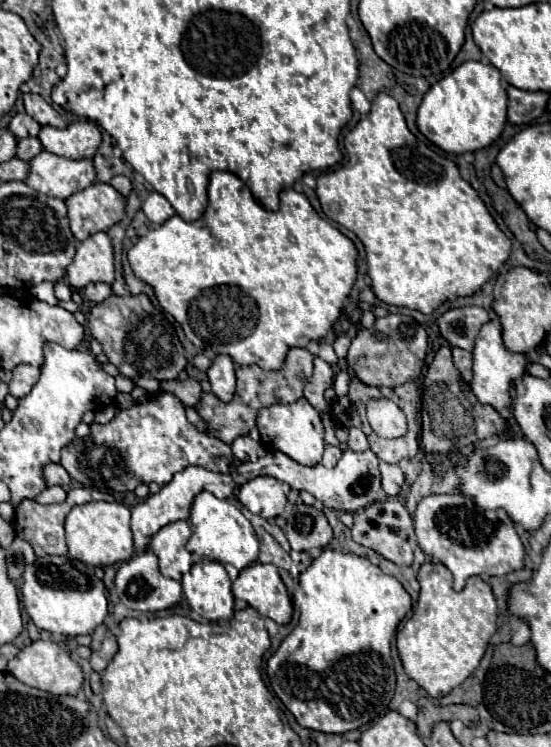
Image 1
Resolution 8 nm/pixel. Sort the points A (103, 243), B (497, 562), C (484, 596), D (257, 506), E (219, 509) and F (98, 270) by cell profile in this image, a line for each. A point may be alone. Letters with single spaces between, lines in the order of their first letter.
A F
B
C
D
E

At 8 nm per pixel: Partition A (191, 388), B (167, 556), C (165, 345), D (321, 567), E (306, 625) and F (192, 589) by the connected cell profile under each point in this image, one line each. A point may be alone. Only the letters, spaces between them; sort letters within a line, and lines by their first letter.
A
B
C
D E
F

